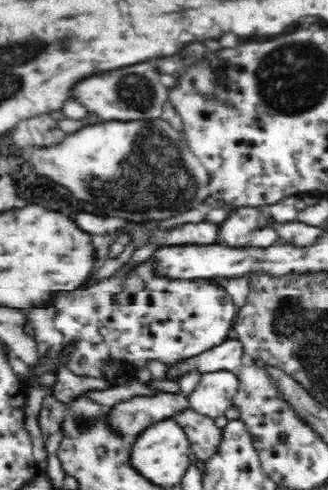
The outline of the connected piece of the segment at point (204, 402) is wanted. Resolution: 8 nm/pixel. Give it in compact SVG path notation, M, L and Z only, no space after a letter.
M230 371L204 373L196 389L188 396L188 406L211 419L224 415L238 392L240 381Z

